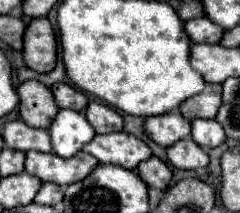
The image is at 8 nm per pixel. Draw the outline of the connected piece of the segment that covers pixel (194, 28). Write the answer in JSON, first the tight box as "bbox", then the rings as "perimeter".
{"bbox":[185,16,223,44],"perimeter":[[[207,16],[187,20],[185,22],[185,32],[191,38],[191,42],[205,42],[205,44],[215,44],[221,40],[223,32],[215,22],[211,22]]]}

